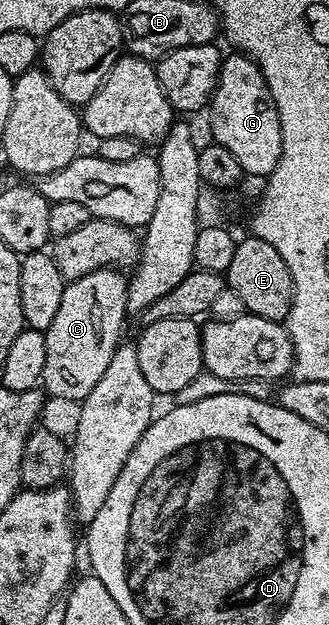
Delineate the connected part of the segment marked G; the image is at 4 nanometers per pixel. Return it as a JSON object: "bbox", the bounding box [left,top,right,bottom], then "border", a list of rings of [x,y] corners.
{"bbox":[211,54,282,178],"border":[[[243,54],[225,55],[220,61],[220,79],[212,91],[211,139],[238,158],[241,173],[266,178],[278,166],[282,154],[282,126],[266,78],[254,60]]]}

